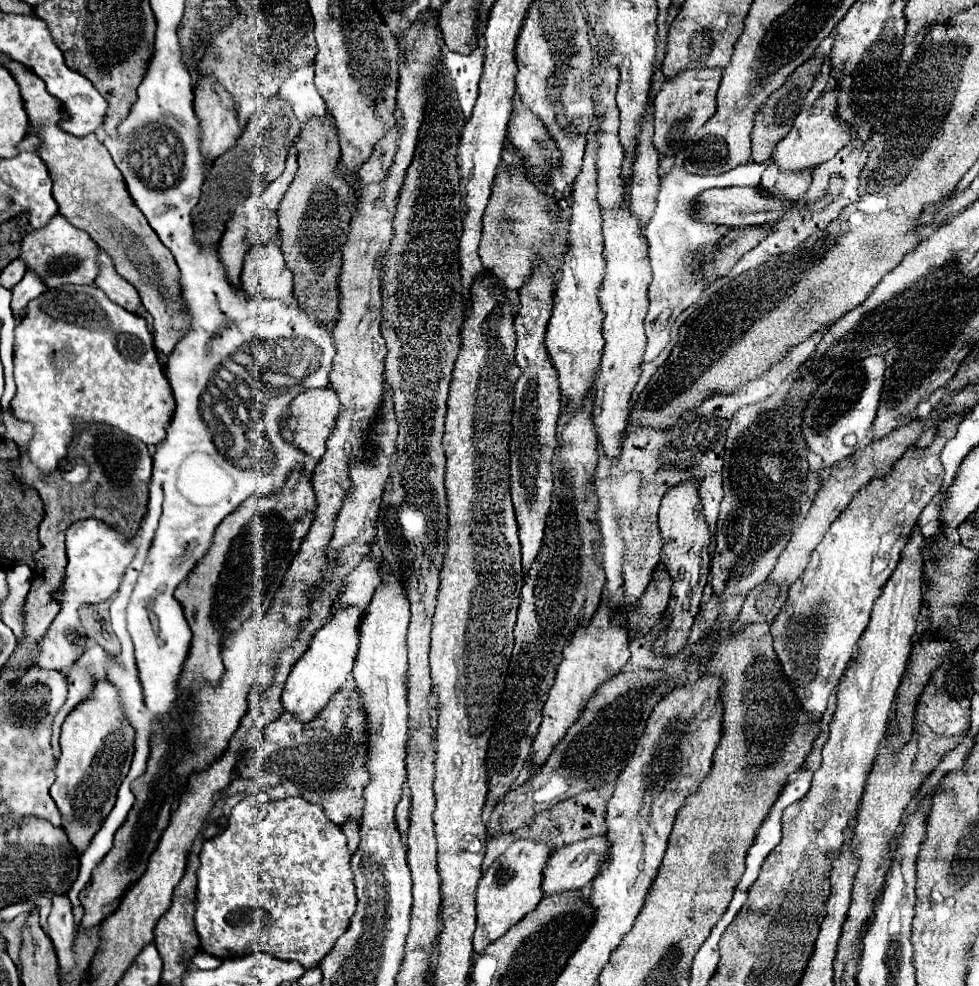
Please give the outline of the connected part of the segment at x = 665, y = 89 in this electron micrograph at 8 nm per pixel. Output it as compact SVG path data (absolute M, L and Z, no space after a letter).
M685 68L675 78L665 78L655 96L655 146L659 154L675 154L683 142L689 142L695 132L715 114L715 94L721 82L721 68Z

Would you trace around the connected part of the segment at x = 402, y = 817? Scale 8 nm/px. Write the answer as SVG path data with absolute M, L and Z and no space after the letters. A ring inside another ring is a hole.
M405 786L403 798L401 798L401 802L399 802L399 806L397 806L397 814L395 814L401 836L407 836L407 830L409 830L409 806L411 806L411 792L409 792L409 788Z

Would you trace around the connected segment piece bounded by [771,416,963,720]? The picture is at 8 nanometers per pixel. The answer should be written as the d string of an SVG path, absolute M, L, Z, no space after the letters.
M963 416L943 420L937 438L929 448L923 452L911 448L911 452L895 464L895 472L891 472L887 480L871 480L863 492L855 494L855 500L851 500L843 510L843 516L831 524L821 544L811 554L805 572L789 588L789 598L771 624L775 654L797 700L811 720L823 716L829 696L835 692L857 652L857 640L865 632L871 608L901 558L911 528L921 510L941 488L943 468L939 464L939 452L955 434L961 418Z

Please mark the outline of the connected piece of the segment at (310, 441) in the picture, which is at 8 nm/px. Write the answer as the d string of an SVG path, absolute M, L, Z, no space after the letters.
M325 386L325 388L319 388L319 390L305 390L303 394L299 394L293 402L291 402L291 408L289 408L289 416L287 416L287 424L283 422L283 428L281 428L281 436L301 448L305 454L311 454L313 458L321 458L325 454L325 442L329 438L329 434L333 432L335 428L335 420L339 416L339 398L335 394L335 390L331 386Z

